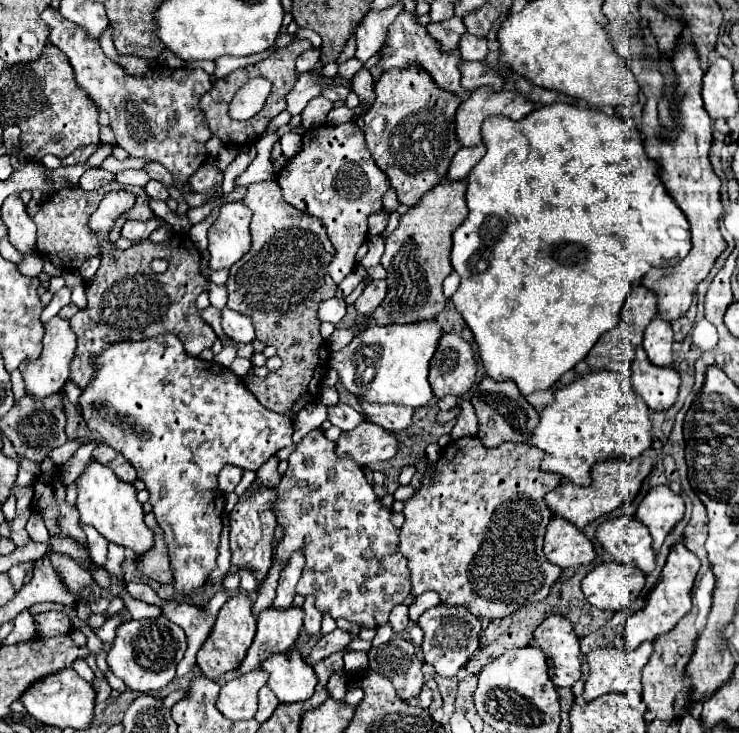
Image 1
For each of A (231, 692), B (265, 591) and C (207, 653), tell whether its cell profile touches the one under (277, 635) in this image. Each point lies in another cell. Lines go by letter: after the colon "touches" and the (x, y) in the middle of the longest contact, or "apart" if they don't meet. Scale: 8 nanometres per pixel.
A: touches (251, 670)
B: touches (263, 611)
C: touches (250, 644)

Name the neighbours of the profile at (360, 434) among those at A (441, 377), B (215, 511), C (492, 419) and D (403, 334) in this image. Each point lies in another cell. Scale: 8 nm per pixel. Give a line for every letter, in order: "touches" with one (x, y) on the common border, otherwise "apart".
A: apart
B: apart
C: apart
D: apart

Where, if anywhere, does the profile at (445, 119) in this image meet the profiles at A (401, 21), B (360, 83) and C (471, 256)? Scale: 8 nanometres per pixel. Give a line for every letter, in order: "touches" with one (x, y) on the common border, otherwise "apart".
A: touches (429, 74)
B: touches (374, 97)
C: apart

